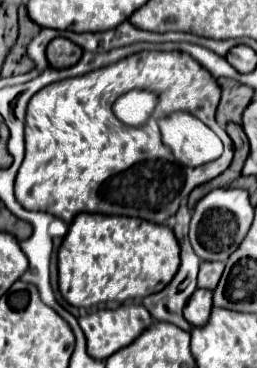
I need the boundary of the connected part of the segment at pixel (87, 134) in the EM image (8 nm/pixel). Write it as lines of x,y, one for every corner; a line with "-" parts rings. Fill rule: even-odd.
140,51
86,75
52,83
28,103
26,157
16,175
16,199
26,209
52,213
66,223
84,211
164,223
194,187
218,177
232,163
234,143
214,119
218,101
216,79
180,51
-
134,87
158,91
160,101
142,129
128,131
112,113
112,103
-
174,111
190,113
216,131
224,143
222,157
200,167
180,165
162,143
158,127
158,121

